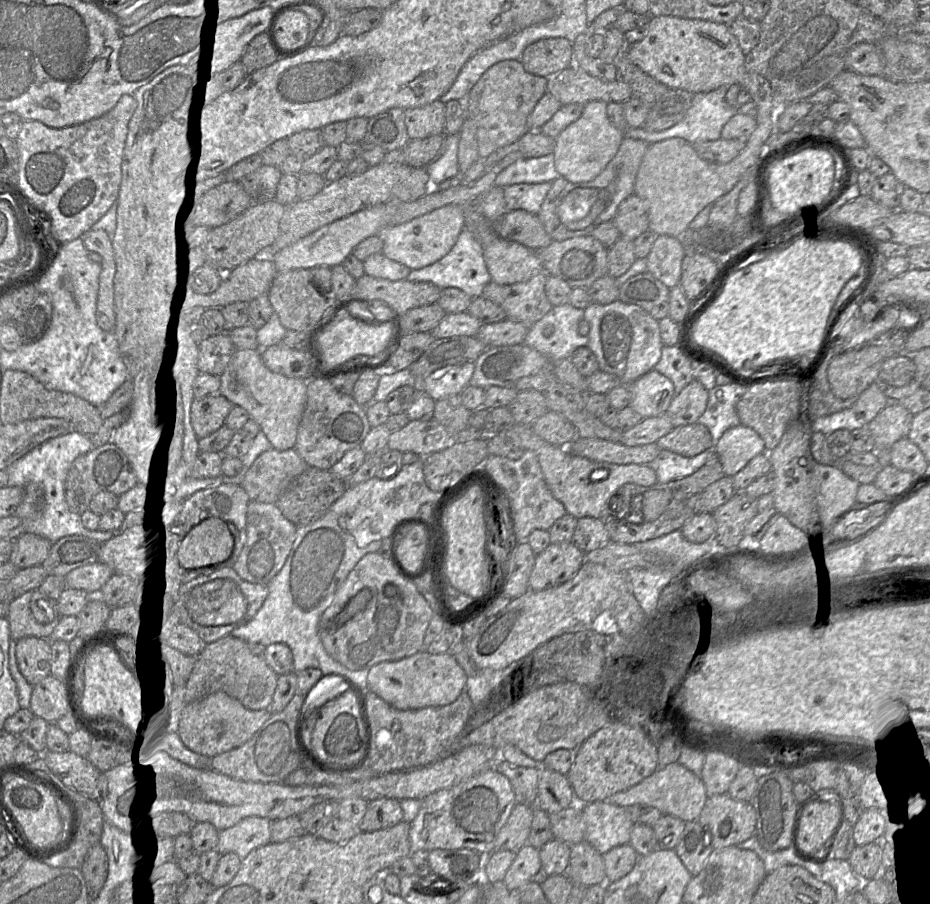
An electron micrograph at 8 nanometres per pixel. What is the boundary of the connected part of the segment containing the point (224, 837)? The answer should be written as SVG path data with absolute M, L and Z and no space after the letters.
M247 817L235 826L219 832L219 840L216 851L221 855L232 852L244 860L251 851L265 846L271 842L271 823L267 818Z

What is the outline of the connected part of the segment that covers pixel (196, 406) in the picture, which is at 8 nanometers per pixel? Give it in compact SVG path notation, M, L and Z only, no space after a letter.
M217 394L192 403L192 426L198 440L209 437L223 425L233 408L224 396Z

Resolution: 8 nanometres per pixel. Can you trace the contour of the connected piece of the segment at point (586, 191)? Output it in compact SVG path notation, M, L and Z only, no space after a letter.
M624 137L614 158L595 179L572 183L558 177L537 214L553 241L590 235L599 224L612 221L620 203L634 194L636 176L649 145L642 140Z

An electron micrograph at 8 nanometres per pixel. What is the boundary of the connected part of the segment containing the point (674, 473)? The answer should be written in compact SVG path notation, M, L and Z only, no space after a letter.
M660 450L659 455L648 465L655 471L657 482L668 483L696 472L712 456L712 450L705 450L693 457L685 457L668 450Z

